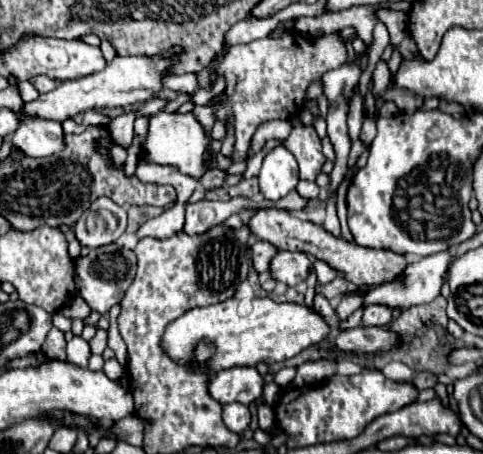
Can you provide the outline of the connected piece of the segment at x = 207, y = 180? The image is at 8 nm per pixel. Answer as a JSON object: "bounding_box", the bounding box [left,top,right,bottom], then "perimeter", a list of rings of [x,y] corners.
{"bounding_box":[199,169,225,189],"perimeter":[[[211,169],[207,171],[207,175],[203,175],[199,179],[199,183],[205,187],[205,189],[213,189],[213,187],[221,187],[225,183],[225,171],[219,171],[219,169]]]}

